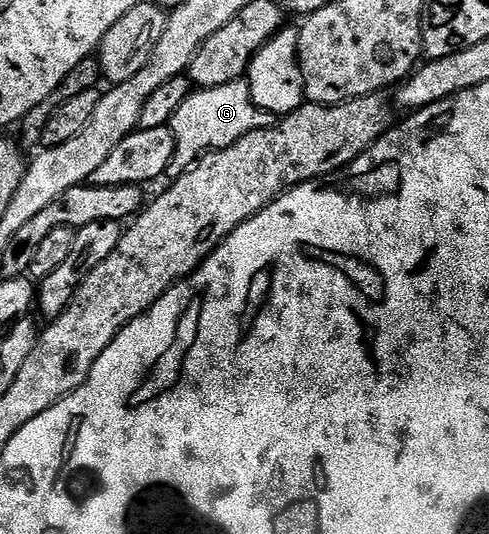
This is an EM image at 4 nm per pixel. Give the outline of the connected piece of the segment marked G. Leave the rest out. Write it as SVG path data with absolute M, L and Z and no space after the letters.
M244 79L193 90L186 97L186 101L178 105L178 113L174 113L170 124L176 138L176 152L168 167L167 178L174 180L182 177L189 167L193 167L209 151L226 149L234 145L234 141L246 137L246 133L269 126L269 123L268 112L257 107L250 93L250 85Z

